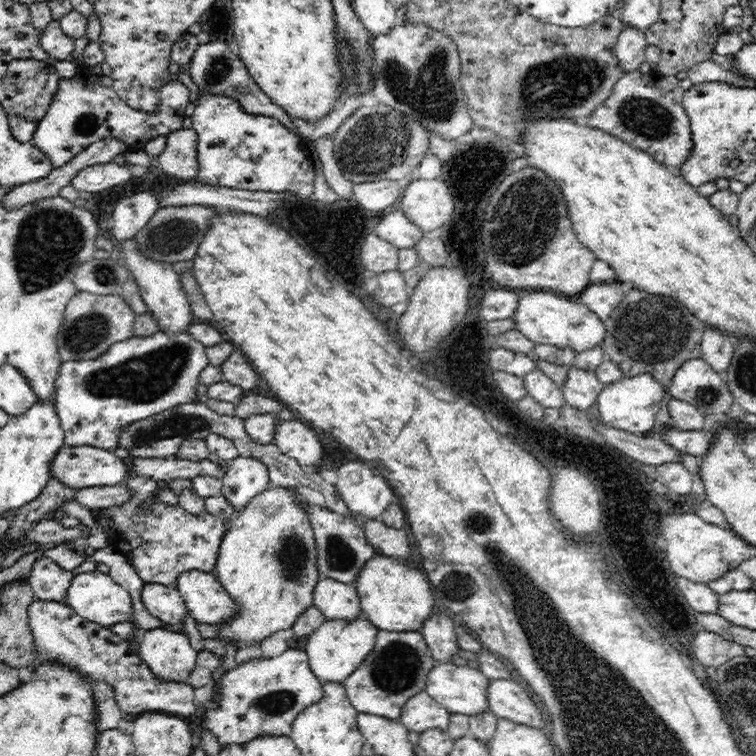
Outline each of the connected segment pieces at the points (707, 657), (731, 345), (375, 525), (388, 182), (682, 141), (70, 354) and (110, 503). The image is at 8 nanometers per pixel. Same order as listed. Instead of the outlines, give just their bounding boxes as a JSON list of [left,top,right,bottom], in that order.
[[694,630,744,667],[701,326,737,374],[361,520,410,560],[353,179,402,212],[588,69,694,170],[57,291,134,362],[75,481,131,509]]

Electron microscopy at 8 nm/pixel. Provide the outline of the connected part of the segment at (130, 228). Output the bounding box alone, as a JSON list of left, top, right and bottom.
[109,192,161,242]

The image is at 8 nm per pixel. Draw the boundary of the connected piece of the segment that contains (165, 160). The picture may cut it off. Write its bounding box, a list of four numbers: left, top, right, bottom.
[154,128,198,181]

